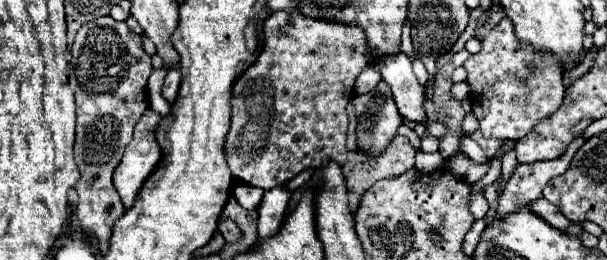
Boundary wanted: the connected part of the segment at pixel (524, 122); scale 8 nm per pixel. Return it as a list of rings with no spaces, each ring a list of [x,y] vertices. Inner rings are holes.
[[[508,16],[498,22],[482,40],[478,54],[472,54],[464,68],[468,72],[472,114],[480,122],[480,132],[486,138],[520,140],[534,126],[550,118],[564,100],[563,72],[552,54],[542,54],[530,44],[522,44],[514,36],[514,26]]]

